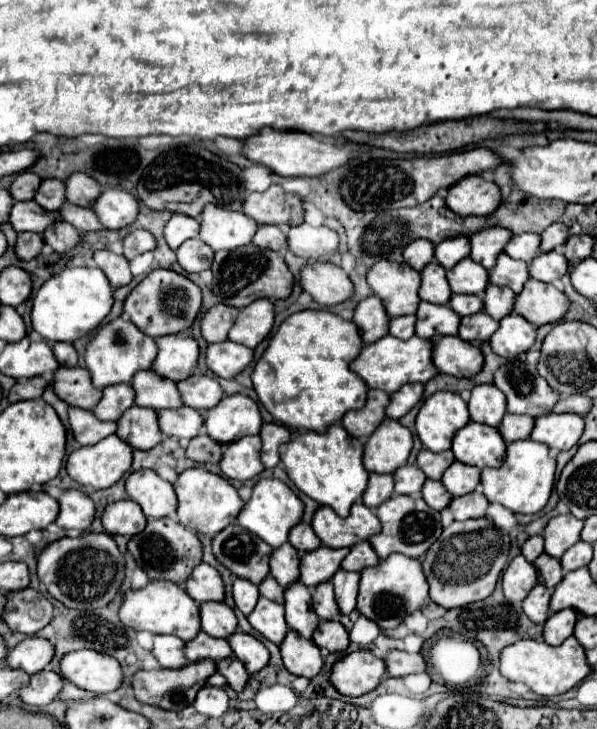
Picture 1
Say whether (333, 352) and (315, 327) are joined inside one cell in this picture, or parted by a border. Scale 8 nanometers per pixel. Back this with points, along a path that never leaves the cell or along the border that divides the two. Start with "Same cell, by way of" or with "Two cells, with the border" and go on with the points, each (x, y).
Same cell, by way of (333, 351)

